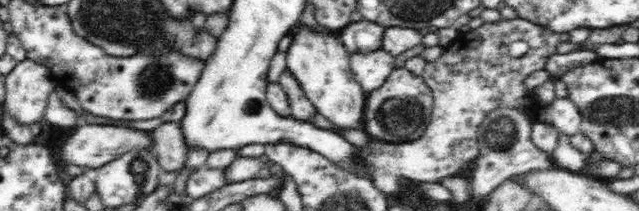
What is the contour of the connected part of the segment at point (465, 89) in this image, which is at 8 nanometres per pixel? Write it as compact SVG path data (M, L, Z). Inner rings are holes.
M503 19L497 25L484 23L477 30L460 33L455 39L455 45L451 45L451 49L444 51L437 61L427 62L424 67L421 77L434 97L431 119L426 124L425 132L417 140L399 144L371 138L369 149L361 149L363 163L367 167L373 167L373 185L386 195L393 195L397 191L395 183L399 177L407 177L414 182L438 183L443 177L460 175L460 172L469 168L471 161L479 156L477 128L487 113L495 109L517 108L525 112L527 119L535 124L536 119L540 118L540 111L544 104L539 101L533 88L526 85L526 81L535 71L545 70L547 57L557 54L559 43L561 43L560 35L555 31L525 19L513 19L513 21ZM516 41L524 41L529 46L527 53L517 59L511 57L509 53L510 45Z

